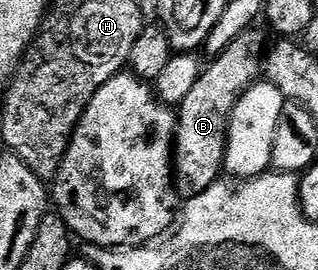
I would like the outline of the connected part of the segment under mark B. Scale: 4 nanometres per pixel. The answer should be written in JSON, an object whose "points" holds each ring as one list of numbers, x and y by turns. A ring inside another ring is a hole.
{"points":[[258,29,245,30,236,37,227,49,210,62,202,70,199,81,195,81,195,86,191,88,191,93,183,97,176,112,177,134,175,136,175,151,178,156,189,155,189,187,190,192,196,193,207,189,212,183,218,182,222,178,225,165,225,143,229,139,229,119,233,115,233,110,237,104,237,96,241,95,254,83,262,78,267,54,267,42,265,43,266,32]]}

